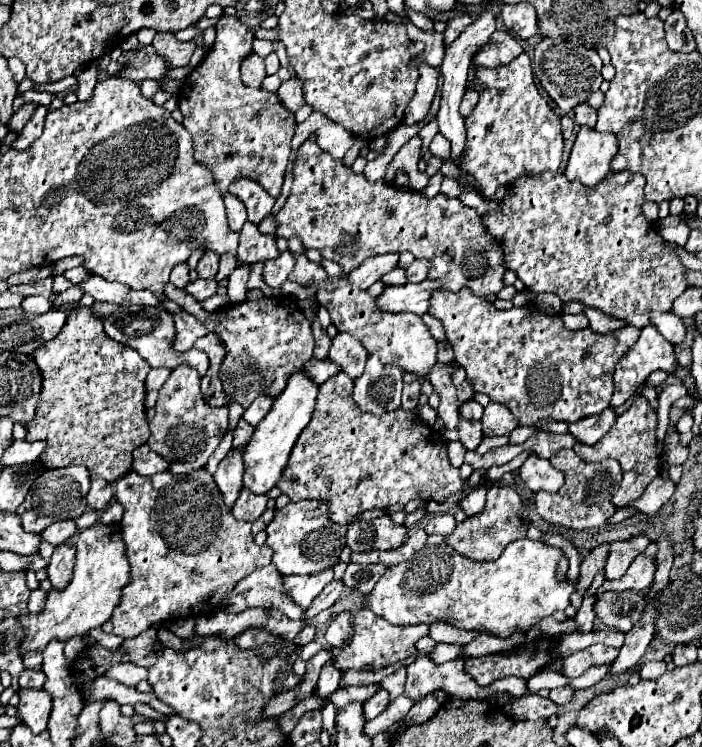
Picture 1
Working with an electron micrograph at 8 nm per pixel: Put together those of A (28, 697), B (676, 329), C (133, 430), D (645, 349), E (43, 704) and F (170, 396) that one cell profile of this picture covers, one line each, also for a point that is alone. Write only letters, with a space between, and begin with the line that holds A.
A E
B
C
D
F

